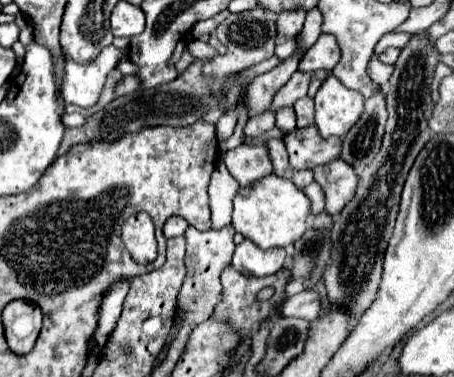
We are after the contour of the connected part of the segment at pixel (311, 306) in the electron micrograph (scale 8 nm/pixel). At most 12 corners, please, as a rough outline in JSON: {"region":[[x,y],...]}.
{"region":[[317,290],[289,296],[281,308],[283,316],[317,320],[321,300]]}

